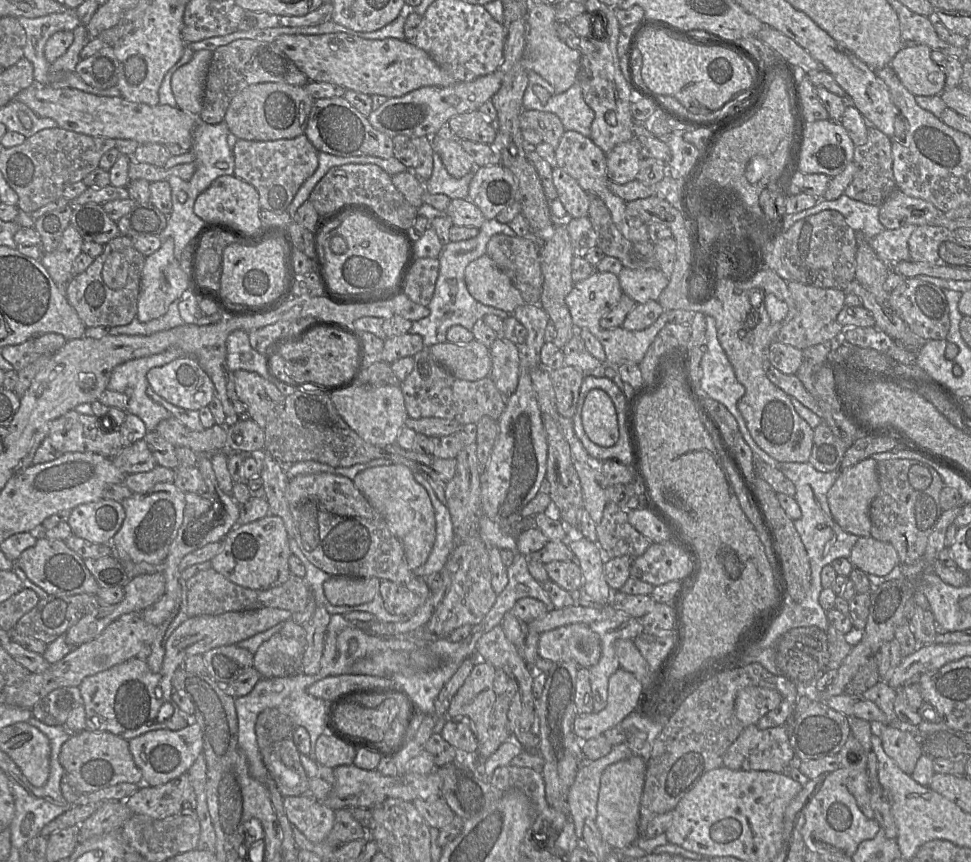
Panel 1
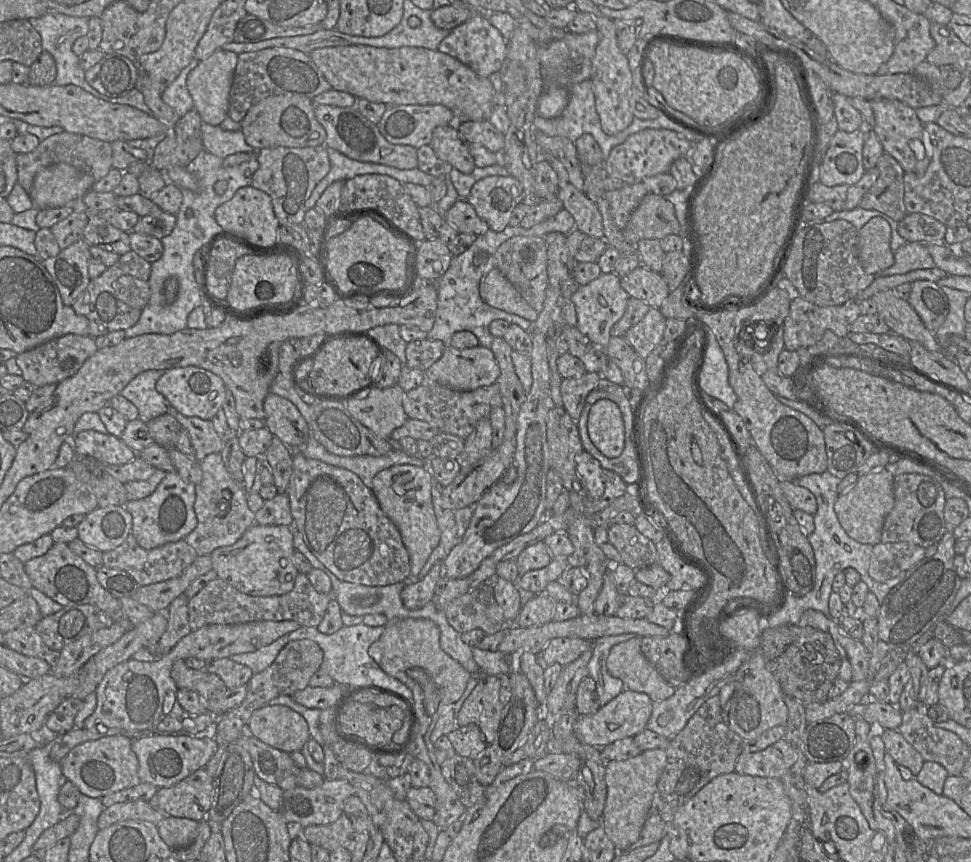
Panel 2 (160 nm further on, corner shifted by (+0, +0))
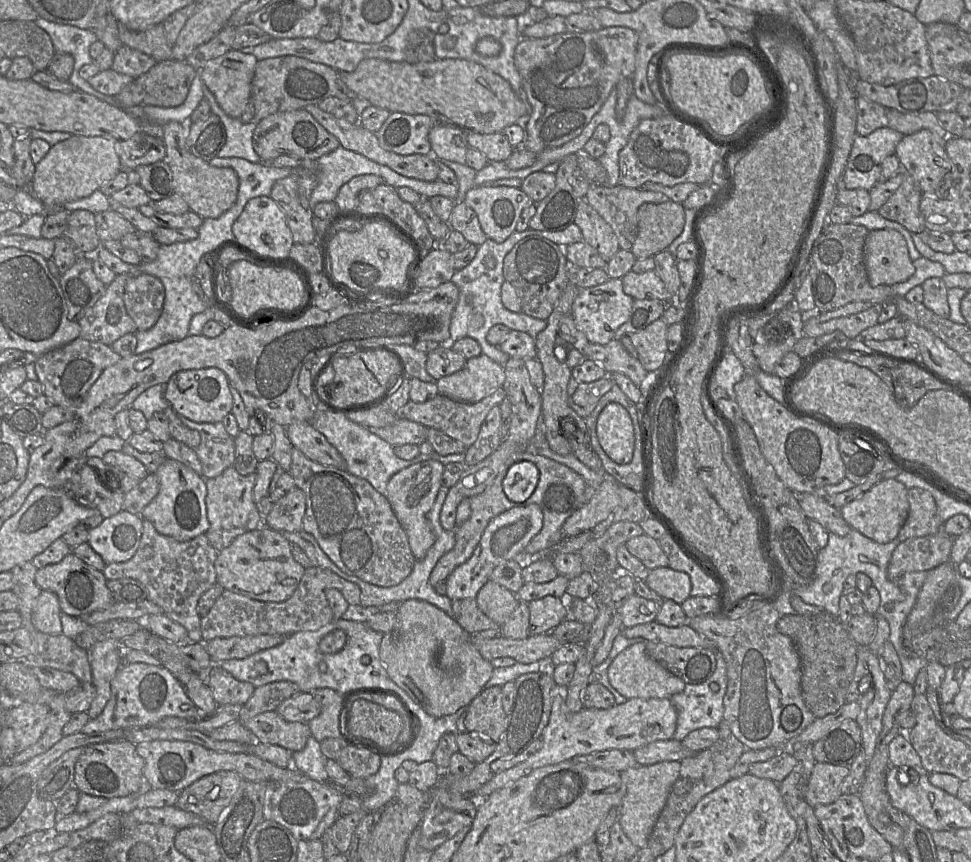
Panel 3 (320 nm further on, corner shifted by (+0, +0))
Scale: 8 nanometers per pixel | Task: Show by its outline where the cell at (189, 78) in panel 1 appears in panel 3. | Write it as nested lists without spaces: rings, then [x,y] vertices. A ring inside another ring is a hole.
[[[229,50],[198,70],[203,84],[228,116],[240,118],[246,110],[257,62],[254,55]]]

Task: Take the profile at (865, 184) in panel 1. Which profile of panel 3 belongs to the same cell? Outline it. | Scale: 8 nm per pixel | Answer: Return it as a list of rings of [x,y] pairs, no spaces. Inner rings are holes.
[[[903,169],[903,180],[895,193],[878,209],[878,213],[888,220],[900,223],[911,233],[926,230],[920,211],[922,192],[911,175]]]

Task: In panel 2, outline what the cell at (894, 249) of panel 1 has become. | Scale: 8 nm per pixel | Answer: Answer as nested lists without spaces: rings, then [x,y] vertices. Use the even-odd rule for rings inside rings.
[[[916,241],[906,242],[893,252],[895,259],[893,265],[874,275],[877,277],[890,276],[935,267],[934,260],[929,254],[926,245]]]

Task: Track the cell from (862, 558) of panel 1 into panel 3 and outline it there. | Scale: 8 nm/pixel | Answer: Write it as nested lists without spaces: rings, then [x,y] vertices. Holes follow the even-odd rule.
[[[941,530],[933,535],[901,542],[888,564],[888,579],[899,579],[908,572],[929,571],[949,562],[954,538]]]

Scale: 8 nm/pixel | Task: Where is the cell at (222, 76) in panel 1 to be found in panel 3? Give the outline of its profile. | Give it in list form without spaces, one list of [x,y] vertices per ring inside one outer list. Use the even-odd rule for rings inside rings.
[[[281,56],[258,60],[251,84],[251,103],[254,107],[254,119],[251,122],[257,123],[259,120],[278,112],[297,110],[307,105],[317,105],[320,101],[328,97],[351,101],[358,108],[370,105],[349,89],[342,81],[339,71],[332,67],[298,56]]]

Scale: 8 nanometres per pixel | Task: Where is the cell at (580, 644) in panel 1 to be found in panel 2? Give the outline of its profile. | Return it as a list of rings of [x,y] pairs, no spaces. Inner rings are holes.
[[[573,637],[554,638],[539,654],[548,665],[559,663],[565,666],[590,648],[591,641],[585,639]]]

